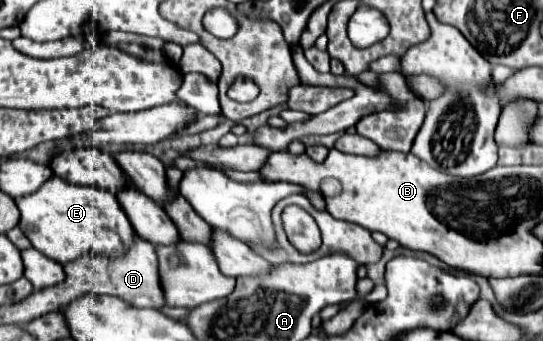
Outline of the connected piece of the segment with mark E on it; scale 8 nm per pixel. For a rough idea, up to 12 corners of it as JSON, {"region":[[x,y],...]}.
{"region":[[52,177],[16,199],[34,249],[66,265],[120,257],[136,231],[116,195]]}

